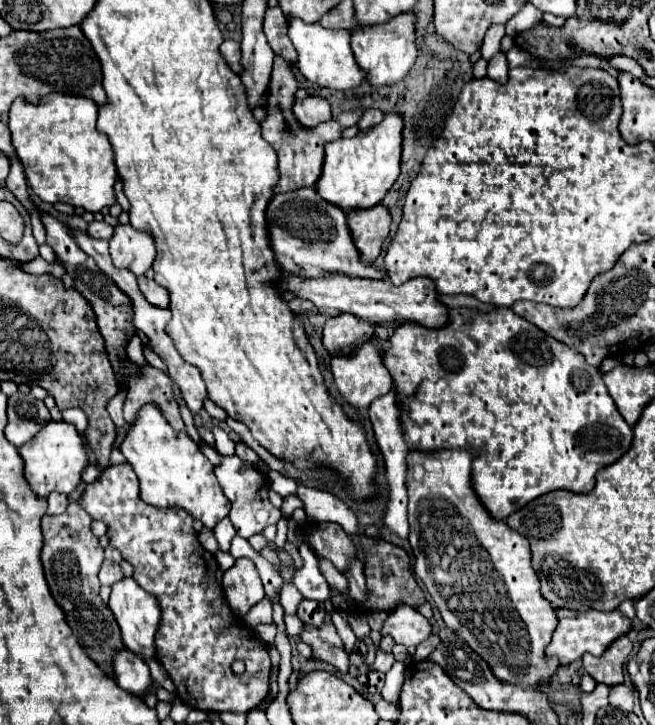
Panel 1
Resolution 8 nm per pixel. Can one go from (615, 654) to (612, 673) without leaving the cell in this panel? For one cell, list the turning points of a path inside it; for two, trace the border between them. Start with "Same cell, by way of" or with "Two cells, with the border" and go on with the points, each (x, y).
Same cell, by way of (615, 672)

